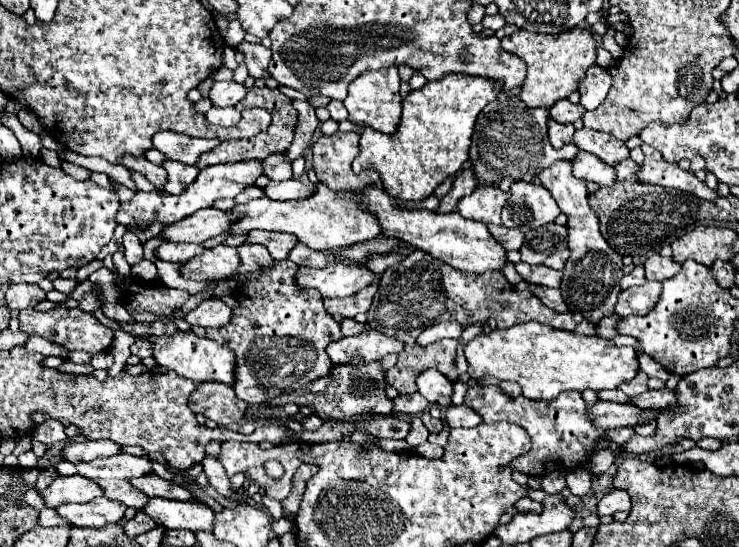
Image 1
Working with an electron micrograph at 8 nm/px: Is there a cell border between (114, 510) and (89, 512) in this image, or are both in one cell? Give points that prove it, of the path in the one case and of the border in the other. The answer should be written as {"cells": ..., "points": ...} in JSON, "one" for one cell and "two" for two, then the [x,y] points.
{"cells":"one","points":[[112,509]]}

